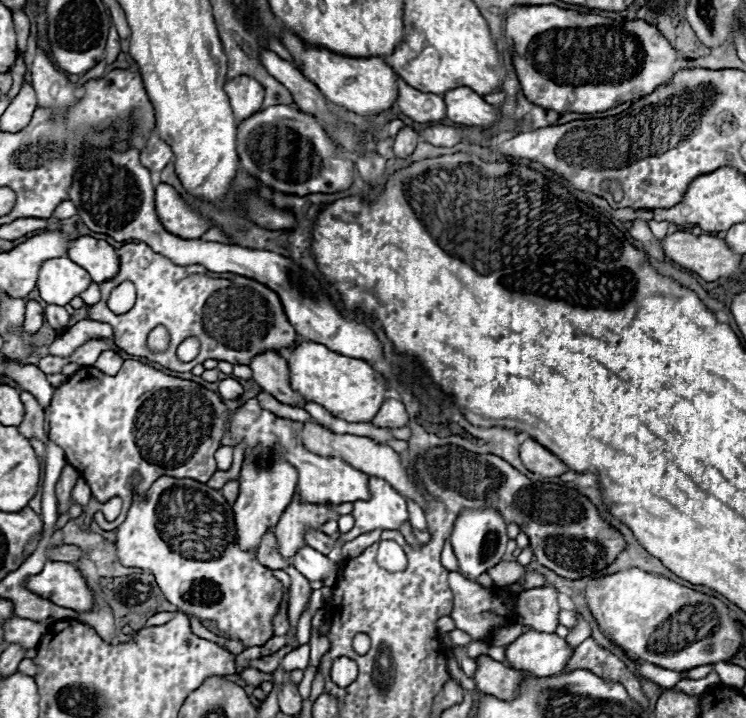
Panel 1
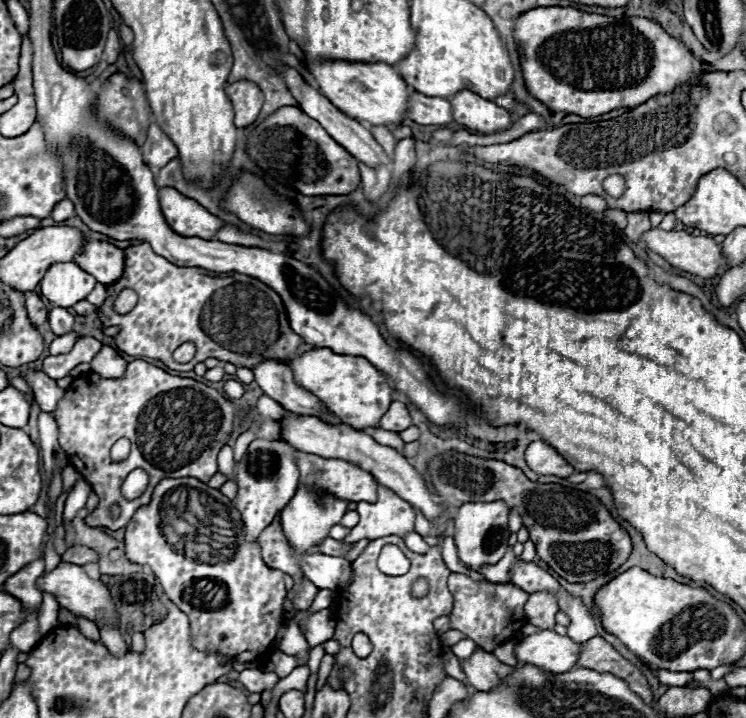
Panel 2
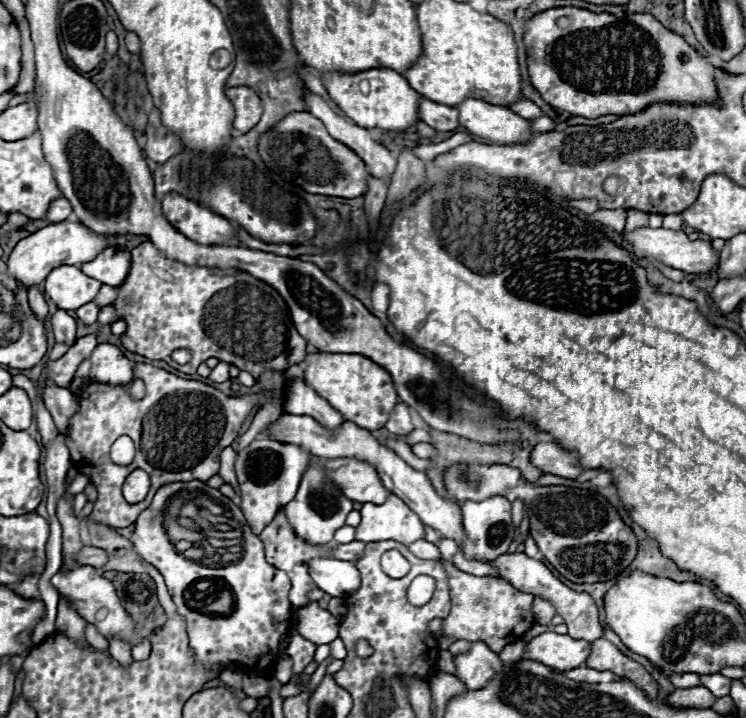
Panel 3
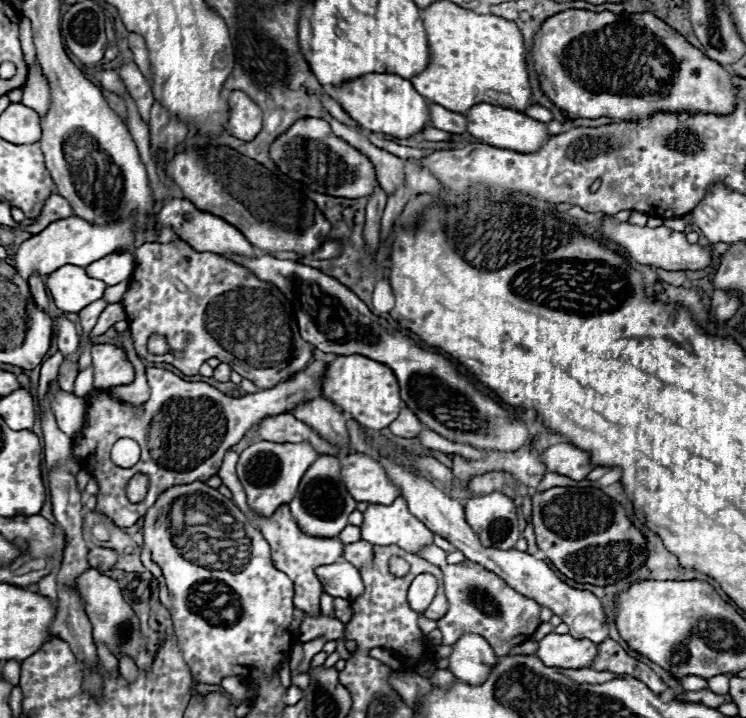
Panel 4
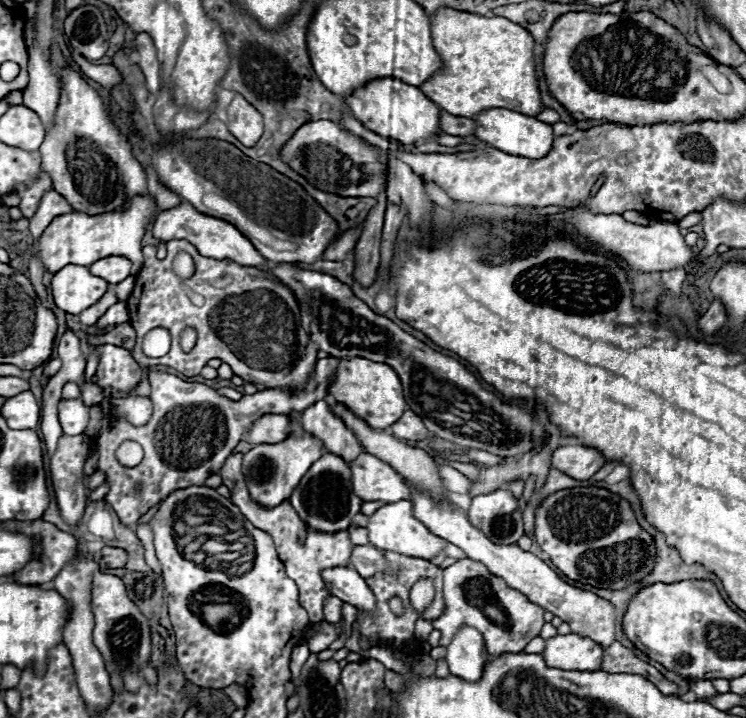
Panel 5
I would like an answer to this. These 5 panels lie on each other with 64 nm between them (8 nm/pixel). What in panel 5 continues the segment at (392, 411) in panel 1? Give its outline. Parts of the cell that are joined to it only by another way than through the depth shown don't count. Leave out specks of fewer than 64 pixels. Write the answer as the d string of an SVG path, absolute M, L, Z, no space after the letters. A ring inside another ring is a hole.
M406 410L402 414L402 418L392 426L392 432L400 440L426 440L426 438L432 436L426 430L426 426L422 424L422 420L414 412L410 412L410 410Z

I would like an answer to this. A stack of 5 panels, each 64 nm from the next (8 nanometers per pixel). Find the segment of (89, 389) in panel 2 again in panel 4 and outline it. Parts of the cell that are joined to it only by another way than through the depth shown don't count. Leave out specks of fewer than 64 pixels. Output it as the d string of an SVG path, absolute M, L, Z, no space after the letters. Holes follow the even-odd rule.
M312 360L310 366L298 376L292 376L290 380L280 382L274 388L260 390L256 394L246 394L240 398L226 396L206 382L186 382L168 370L146 368L152 394L138 416L130 406L118 402L112 394L104 390L92 394L88 400L86 424L82 432L76 436L78 444L74 452L82 460L84 470L96 476L100 484L96 510L110 516L114 524L128 528L136 524L138 518L142 518L148 512L148 508L154 506L158 496L168 488L192 484L198 480L206 482L222 466L224 454L234 444L238 444L244 438L244 434L252 426L256 426L262 418L292 412L298 404L312 398L320 398L322 396L320 380L326 372L326 366L328 364L322 360ZM120 438L132 438L142 448L140 462L132 468L120 468L110 460L110 450ZM136 474L146 474L150 486L146 498L134 504L128 502L126 486L130 478L134 478Z

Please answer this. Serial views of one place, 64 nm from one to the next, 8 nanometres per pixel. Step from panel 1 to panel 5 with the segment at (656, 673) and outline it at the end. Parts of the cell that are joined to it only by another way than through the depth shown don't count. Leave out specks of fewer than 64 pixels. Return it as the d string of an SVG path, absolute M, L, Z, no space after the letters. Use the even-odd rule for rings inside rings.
M692 680L692 682L690 682L690 690L696 692L696 696L702 698L702 700L704 700L704 698L718 696L718 692L716 692L716 688L712 686L710 680Z

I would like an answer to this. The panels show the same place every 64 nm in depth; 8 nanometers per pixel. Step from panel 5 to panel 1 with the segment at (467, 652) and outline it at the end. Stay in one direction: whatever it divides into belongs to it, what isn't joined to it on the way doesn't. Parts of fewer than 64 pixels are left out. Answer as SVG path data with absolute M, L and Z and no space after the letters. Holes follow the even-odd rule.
M484 654L474 660L476 660L476 672L472 680L476 682L476 688L482 694L492 694L502 700L510 700L516 696L516 686L518 680L524 676L524 672L518 672Z

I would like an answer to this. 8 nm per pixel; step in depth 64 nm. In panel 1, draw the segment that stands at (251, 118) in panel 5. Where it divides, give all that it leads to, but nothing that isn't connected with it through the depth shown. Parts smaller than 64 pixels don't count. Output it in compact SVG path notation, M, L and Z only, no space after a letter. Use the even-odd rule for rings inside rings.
M238 76L230 80L224 90L230 96L230 104L238 122L250 118L262 108L264 88L250 76Z

